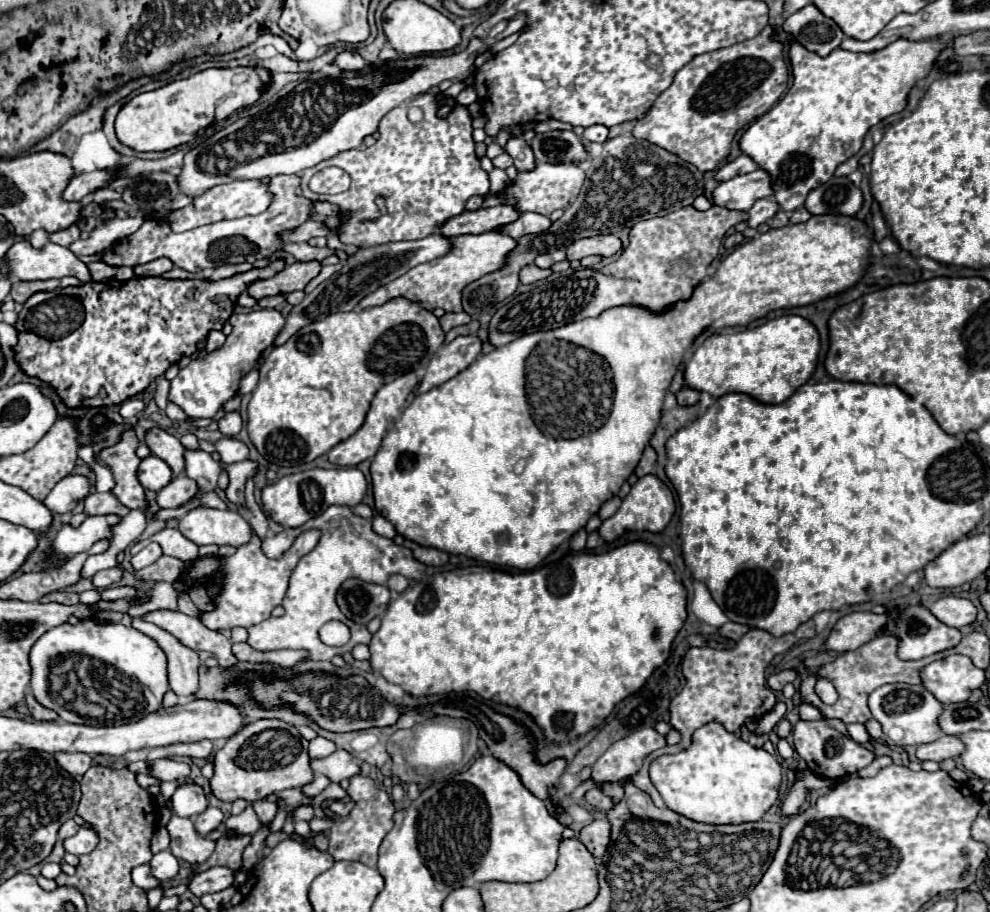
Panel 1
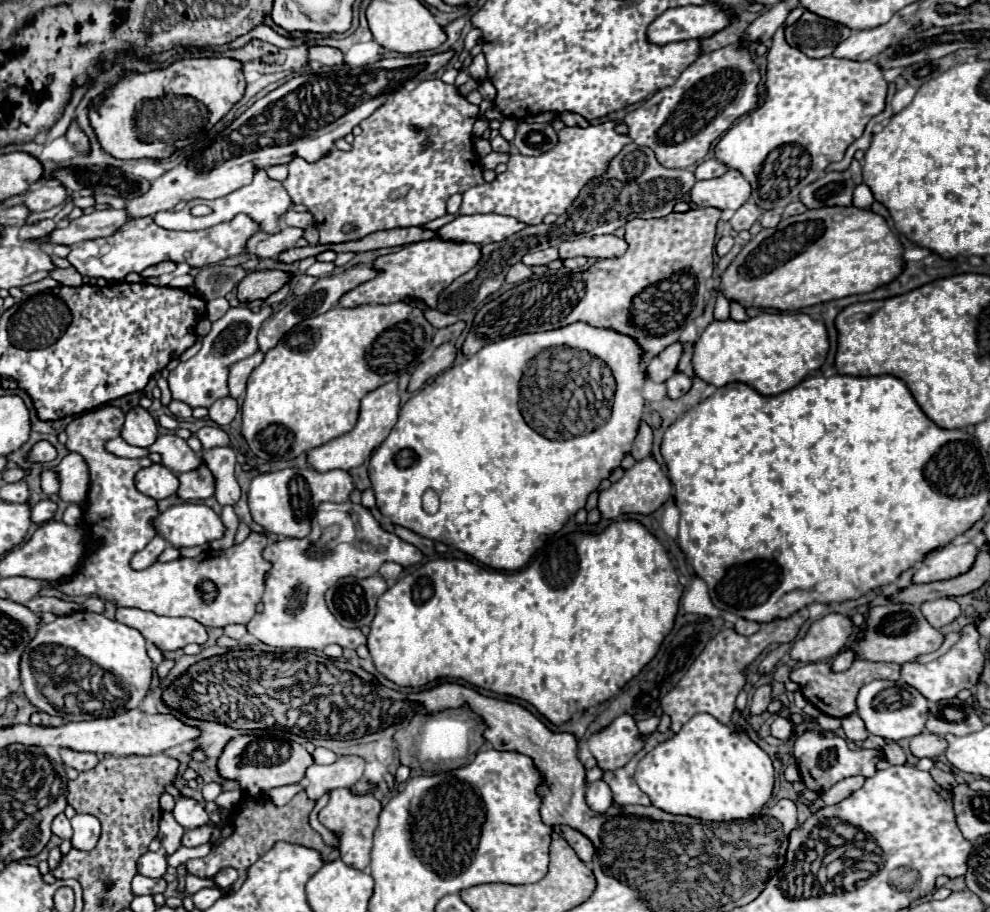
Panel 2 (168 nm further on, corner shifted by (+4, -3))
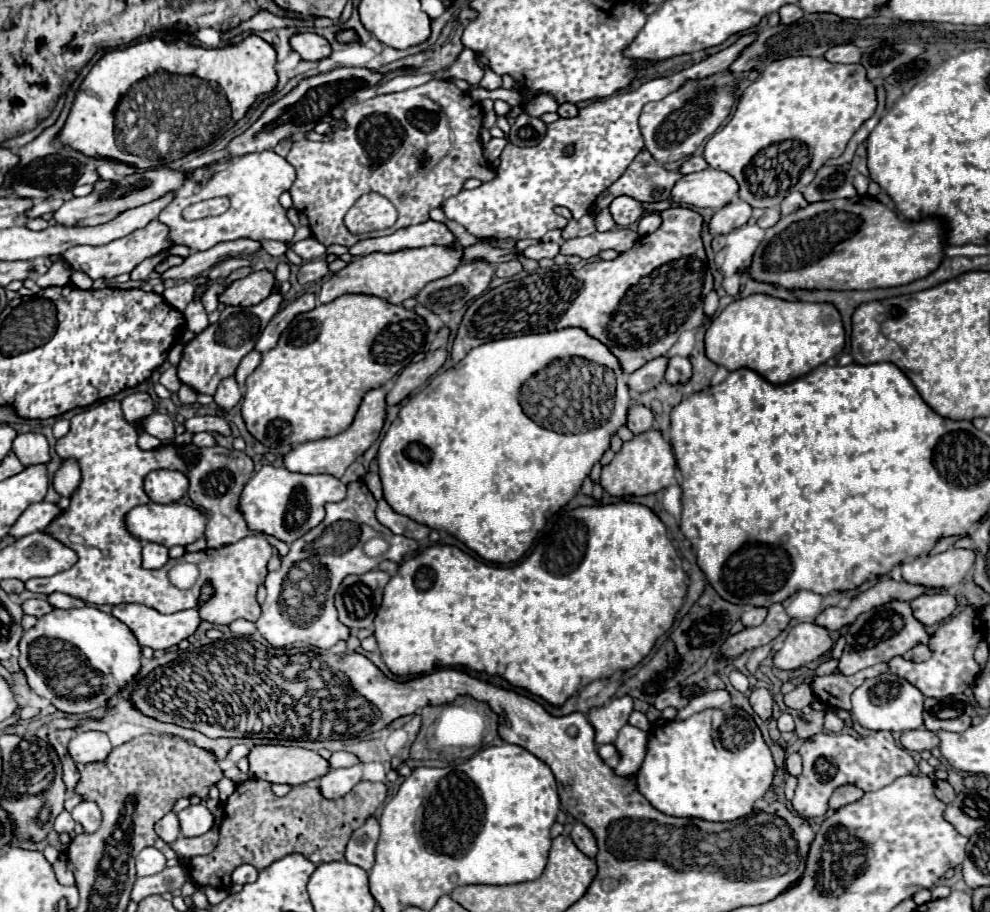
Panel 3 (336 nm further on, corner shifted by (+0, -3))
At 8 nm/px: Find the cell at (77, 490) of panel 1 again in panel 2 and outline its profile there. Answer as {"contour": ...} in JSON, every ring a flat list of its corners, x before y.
{"contour":[[39,501,31,509,31,521,37,523,37,525,49,523,49,521,55,519,55,513,57,513,57,505,53,501]]}

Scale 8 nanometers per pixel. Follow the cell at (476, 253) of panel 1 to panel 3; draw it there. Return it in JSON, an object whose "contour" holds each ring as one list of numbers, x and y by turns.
{"contour":[[437,245,419,249,401,249,399,253,369,253,357,257,355,261,347,263,345,269,331,275,321,287,319,303,331,303,341,295,353,293,353,295,373,295,389,303,401,305,405,299,415,297,415,293,419,293,423,285,451,275,461,265,461,259,463,259,461,249,437,247]]}

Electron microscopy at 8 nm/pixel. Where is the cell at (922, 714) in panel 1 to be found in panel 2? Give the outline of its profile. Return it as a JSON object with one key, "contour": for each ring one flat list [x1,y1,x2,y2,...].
{"contour":[[871,681,863,685,857,695,857,713,863,719,867,731,889,741,919,735,925,729,927,709,927,699,905,681]]}

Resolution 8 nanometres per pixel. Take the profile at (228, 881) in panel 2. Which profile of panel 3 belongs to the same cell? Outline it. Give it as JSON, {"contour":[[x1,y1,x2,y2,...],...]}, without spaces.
{"contour":[[239,865,233,875,231,875,231,881,235,885,245,885,245,883,253,883,257,879,257,869,253,865]]}

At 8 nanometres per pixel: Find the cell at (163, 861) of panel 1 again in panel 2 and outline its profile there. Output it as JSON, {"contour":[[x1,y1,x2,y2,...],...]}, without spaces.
{"contour":[[163,849,159,851,147,851,139,857,137,861,137,873,145,875,145,877,163,877,165,875,165,869,167,869,167,859,165,859,165,853]]}

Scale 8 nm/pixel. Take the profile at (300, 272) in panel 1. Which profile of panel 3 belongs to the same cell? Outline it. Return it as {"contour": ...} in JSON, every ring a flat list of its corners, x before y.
{"contour":[[267,269,253,271,245,279,235,281,221,295,219,301,225,303,225,305,243,305,243,307,257,305,271,295,273,287,275,287,275,275,271,271,267,271]]}

